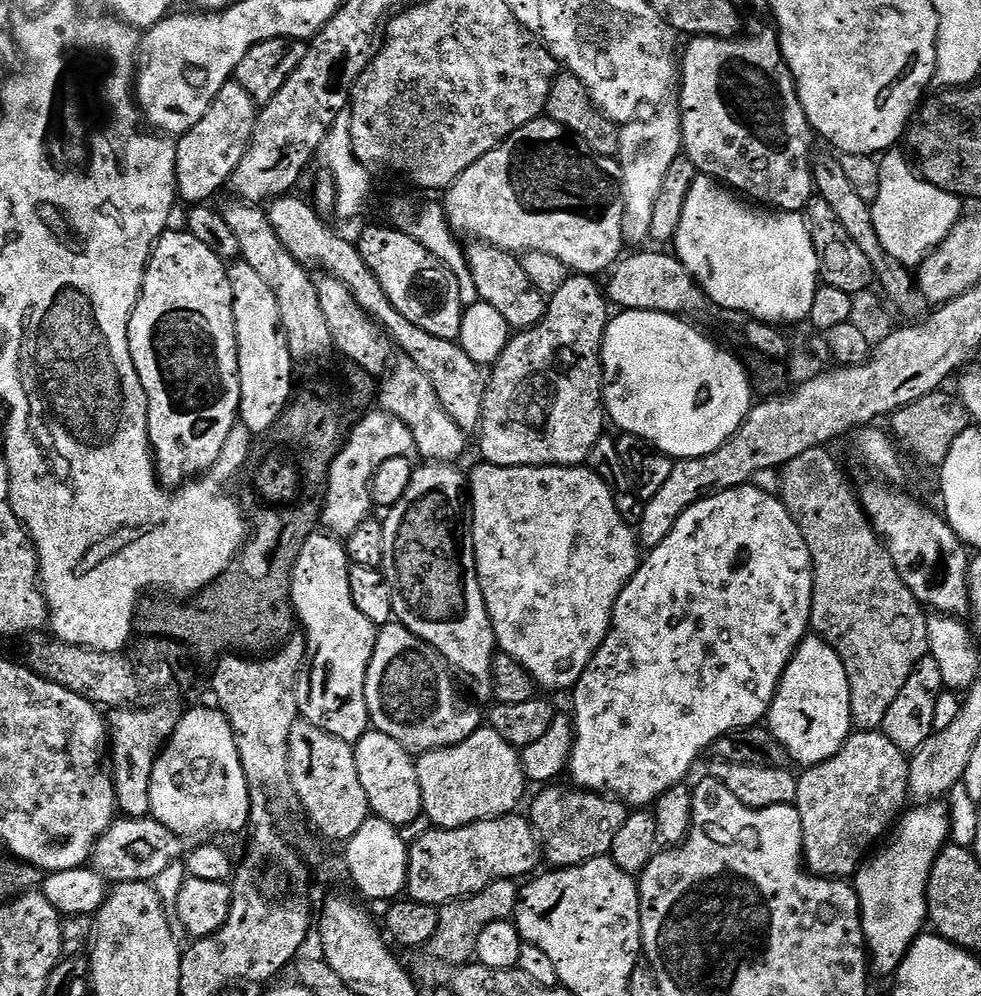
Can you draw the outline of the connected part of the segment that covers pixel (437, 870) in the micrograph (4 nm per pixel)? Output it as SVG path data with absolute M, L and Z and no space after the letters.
M523 815L495 816L492 820L480 820L477 824L467 824L461 828L436 828L422 835L408 849L406 892L411 899L423 904L443 906L450 900L463 900L466 896L473 896L475 892L480 892L499 880L519 881L520 876L531 877L541 864L542 847L532 830L532 825Z

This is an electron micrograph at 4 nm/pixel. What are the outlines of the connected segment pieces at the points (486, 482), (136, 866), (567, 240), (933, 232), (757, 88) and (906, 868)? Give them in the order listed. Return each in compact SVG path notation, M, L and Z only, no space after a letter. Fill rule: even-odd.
M483 462L477 464L472 476L470 472L470 539L472 548L476 551L476 573L480 579L486 610L490 614L490 622L494 626L499 651L505 656L514 658L514 662L518 662L525 668L532 675L532 681L541 689L549 688L552 692L560 692L563 688L575 689L586 666L602 646L608 633L608 627L612 625L612 607L618 602L622 590L630 582L630 578L635 574L642 559L641 553L638 551L637 533L618 514L616 498L612 494L612 489L608 488L606 482L602 482L602 478L598 478L598 474L594 474L592 469L587 466L507 468Z
M151 815L141 820L120 818L108 827L108 833L97 842L90 867L99 876L116 884L146 884L156 881L166 866L183 861L186 855L184 844L185 837L166 830L166 826L152 819Z
M547 118L526 122L526 126L514 130L514 134L490 150L490 154L478 158L474 166L446 189L442 203L448 224L457 233L465 232L472 236L468 238L493 244L504 252L541 252L558 258L558 262L576 274L595 277L596 272L607 273L626 248L622 234L624 193L620 191L618 168L611 159L589 154L583 147L575 146L580 147L569 139L561 124Z
M889 150L879 157L878 163L878 198L871 205L874 231L882 242L882 250L899 262L900 267L919 269L928 253L936 249L962 219L961 197L926 182L903 151Z
M771 27L764 28L761 32L752 32L749 36L741 35L735 39L720 39L718 37L698 36L687 41L688 49L683 49L682 63L678 68L678 92L680 88L680 133L684 139L683 155L696 167L697 173L711 176L712 179L723 182L729 189L743 194L749 201L760 206L767 206L772 210L782 212L803 213L808 203L814 199L814 187L812 181L812 167L814 153L812 154L812 140L814 133L810 122L806 118L806 110L802 110L802 102L796 93L796 80L788 69L788 63L784 61L784 55L780 49L779 35Z
M947 803L909 807L899 817L887 840L888 848L882 849L877 856L869 855L860 865L854 887L860 903L860 921L871 971L892 978L902 966L909 946L926 928L928 879L938 854L949 843Z

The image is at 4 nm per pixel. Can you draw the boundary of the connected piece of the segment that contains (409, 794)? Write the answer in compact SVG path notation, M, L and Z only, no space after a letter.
M375 730L367 732L354 745L354 751L358 766L358 782L362 782L362 790L366 790L371 815L375 819L390 822L398 829L414 822L423 813L424 807L413 753L398 746L394 738Z

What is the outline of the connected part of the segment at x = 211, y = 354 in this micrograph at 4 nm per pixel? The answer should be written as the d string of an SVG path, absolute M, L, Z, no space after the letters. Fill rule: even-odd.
M186 230L180 232L165 231L164 235L156 242L152 249L152 256L148 260L148 269L144 275L144 285L140 291L140 301L136 309L132 311L132 317L128 323L128 345L130 346L130 358L134 362L134 370L138 370L138 378L142 382L142 390L146 390L146 402L148 403L148 437L152 443L152 455L156 461L156 474L161 484L169 490L175 490L208 472L214 462L222 454L222 446L226 446L226 438L238 426L240 415L240 375L238 374L238 346L236 345L236 323L234 322L234 310L232 309L232 283L228 277L228 268L225 261L210 250L210 246L202 246L194 234Z

